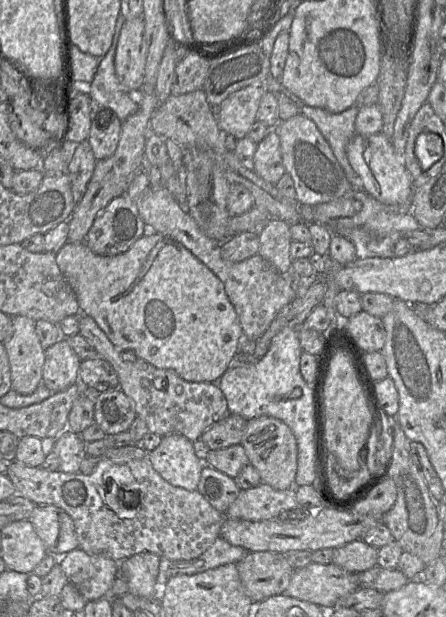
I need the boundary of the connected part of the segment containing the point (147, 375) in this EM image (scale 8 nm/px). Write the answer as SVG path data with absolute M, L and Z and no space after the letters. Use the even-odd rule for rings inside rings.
M85 314L78 317L79 334L113 366L119 378L119 388L131 400L137 415L144 419L149 432L160 436L179 433L193 442L200 439L212 424L230 414L227 400L215 383L189 382L173 370L155 367L130 351L118 349L92 317Z

